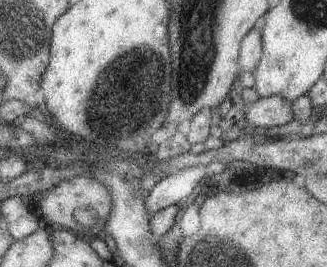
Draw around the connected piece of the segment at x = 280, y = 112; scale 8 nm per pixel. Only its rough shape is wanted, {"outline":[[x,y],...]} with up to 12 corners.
{"outline":[[259,97],[245,104],[251,128],[285,125],[293,119],[291,101]]}

